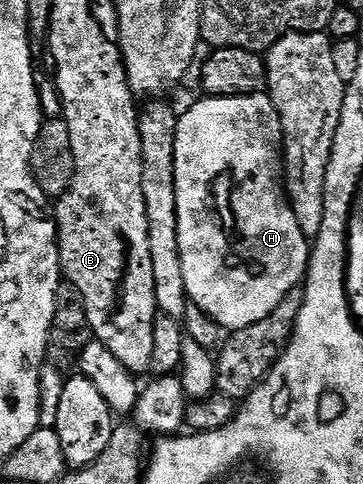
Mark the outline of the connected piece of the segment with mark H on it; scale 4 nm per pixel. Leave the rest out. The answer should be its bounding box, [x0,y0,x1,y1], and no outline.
[174,93,310,331]

